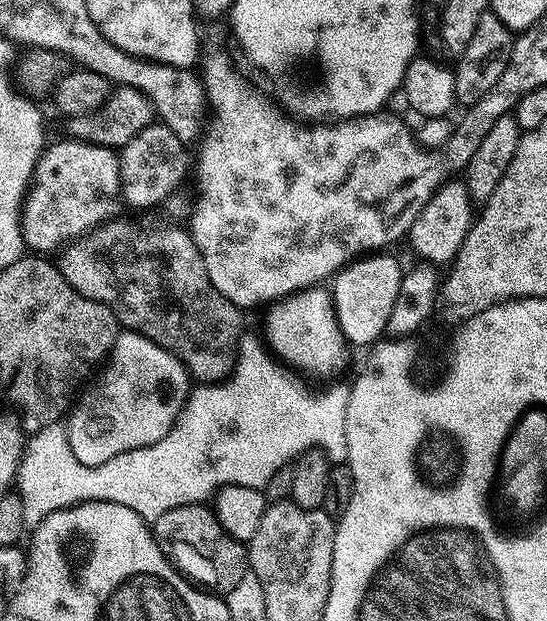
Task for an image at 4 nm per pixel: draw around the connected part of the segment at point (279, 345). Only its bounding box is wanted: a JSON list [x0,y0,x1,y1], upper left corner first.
[264,285,347,375]

